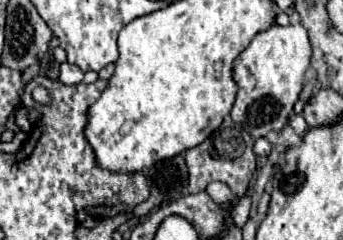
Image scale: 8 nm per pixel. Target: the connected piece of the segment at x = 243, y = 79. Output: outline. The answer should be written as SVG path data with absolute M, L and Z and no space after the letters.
M273 24L269 30L259 32L233 60L233 80L239 88L231 110L233 122L255 140L267 136L267 132L283 128L303 90L303 74L309 68L309 58L311 44L307 30L301 24Z

